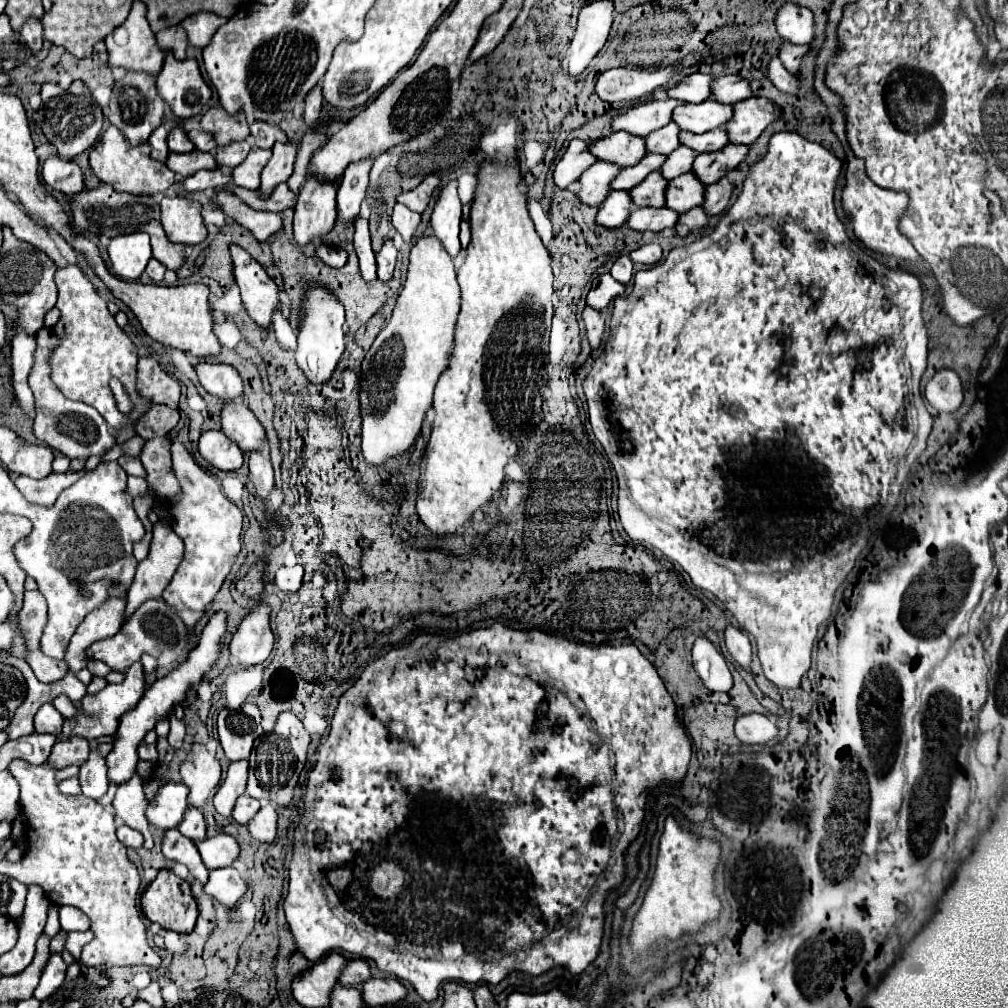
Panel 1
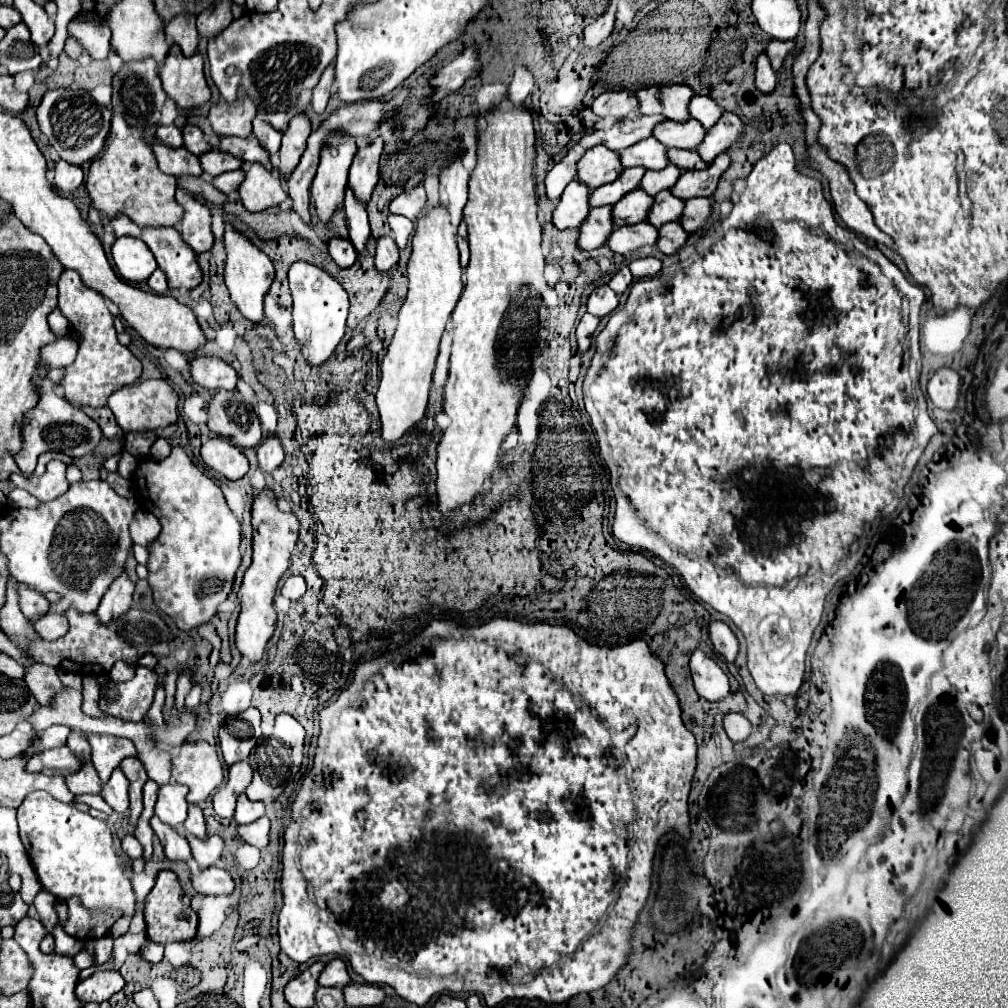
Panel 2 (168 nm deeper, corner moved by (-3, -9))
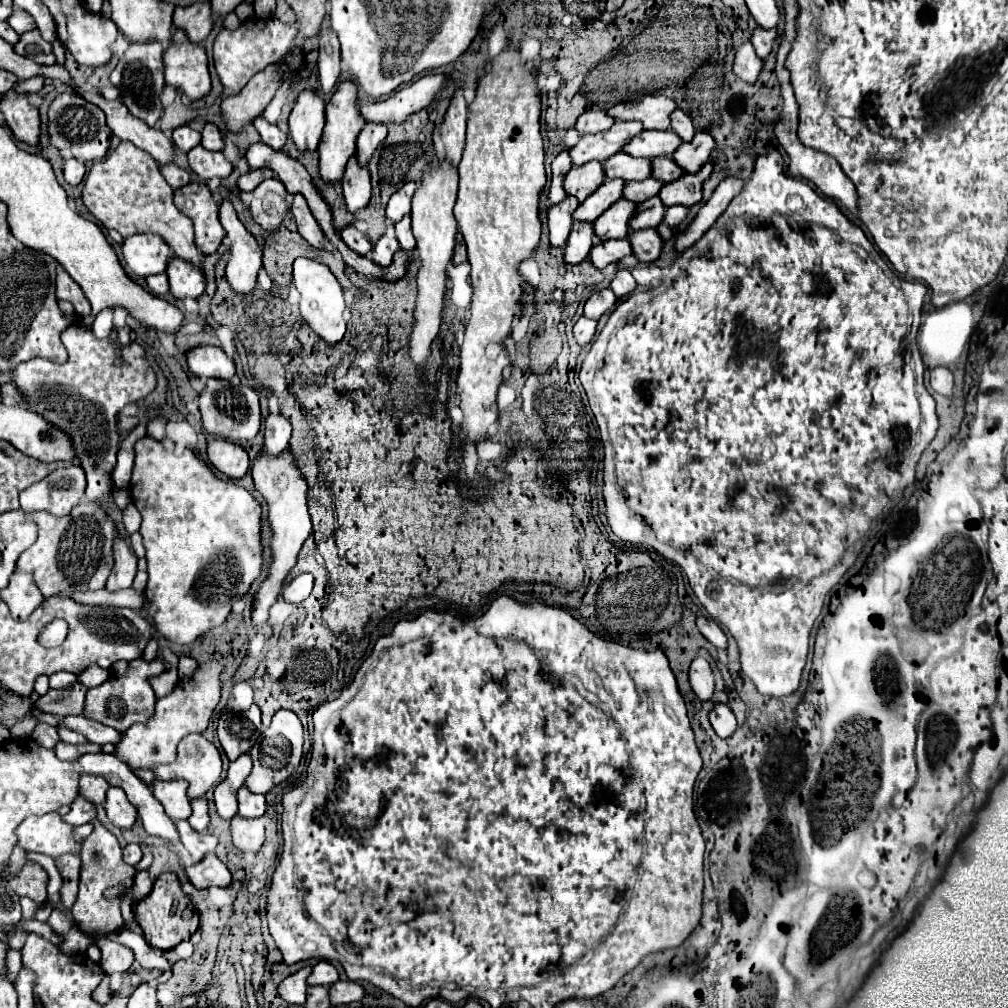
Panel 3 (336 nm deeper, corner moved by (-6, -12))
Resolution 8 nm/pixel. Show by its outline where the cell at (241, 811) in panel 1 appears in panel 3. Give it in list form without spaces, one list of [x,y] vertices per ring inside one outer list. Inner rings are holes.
[[[245,786],[239,788],[237,800],[239,800],[239,816],[241,818],[259,818],[267,810],[265,796],[263,794],[253,794]]]

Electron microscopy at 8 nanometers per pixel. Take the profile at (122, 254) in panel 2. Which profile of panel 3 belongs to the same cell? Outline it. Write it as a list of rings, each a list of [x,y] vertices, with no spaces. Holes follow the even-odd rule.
[[[135,234],[125,238],[121,244],[121,254],[127,268],[143,278],[165,272],[165,264],[173,256],[163,238],[155,234]]]

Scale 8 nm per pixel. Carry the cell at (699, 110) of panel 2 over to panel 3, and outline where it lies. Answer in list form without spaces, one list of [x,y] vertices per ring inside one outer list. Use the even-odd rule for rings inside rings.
[[[675,110],[673,112],[673,118],[671,118],[673,122],[671,122],[671,130],[673,132],[677,132],[685,142],[691,142],[693,140],[693,136],[695,136],[695,126],[693,126],[693,120],[691,120],[691,116],[687,114],[687,112],[683,112],[683,110]]]

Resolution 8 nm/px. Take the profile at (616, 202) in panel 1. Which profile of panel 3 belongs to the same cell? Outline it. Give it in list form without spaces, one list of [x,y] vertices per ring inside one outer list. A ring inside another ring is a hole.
[[[575,220],[571,236],[569,236],[567,246],[565,246],[565,262],[569,262],[569,264],[583,262],[593,248],[593,240],[595,240],[593,224]]]

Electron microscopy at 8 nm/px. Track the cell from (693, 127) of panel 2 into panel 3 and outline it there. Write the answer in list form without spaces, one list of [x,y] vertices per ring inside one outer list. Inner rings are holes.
[[[645,130],[623,152],[631,156],[647,156],[647,158],[657,158],[657,156],[671,156],[683,140],[673,132],[673,130]]]

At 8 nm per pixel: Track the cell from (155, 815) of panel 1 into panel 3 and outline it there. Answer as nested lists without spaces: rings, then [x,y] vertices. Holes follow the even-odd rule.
[[[175,780],[175,782],[153,782],[153,794],[163,804],[165,814],[173,820],[187,820],[191,816],[191,806],[187,798],[187,782]]]

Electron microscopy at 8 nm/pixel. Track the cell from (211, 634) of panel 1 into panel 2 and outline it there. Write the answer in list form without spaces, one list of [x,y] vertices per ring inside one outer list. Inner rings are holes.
[[[114,769],[108,783],[102,787],[100,797],[116,811],[126,813],[128,811],[128,779],[120,769]]]

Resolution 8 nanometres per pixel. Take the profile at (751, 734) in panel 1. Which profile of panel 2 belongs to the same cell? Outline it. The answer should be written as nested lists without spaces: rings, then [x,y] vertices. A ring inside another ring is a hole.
[[[726,713],[724,719],[722,719],[722,727],[726,731],[726,735],[738,743],[738,741],[744,741],[754,729],[750,725],[750,721],[742,715],[742,713]]]

